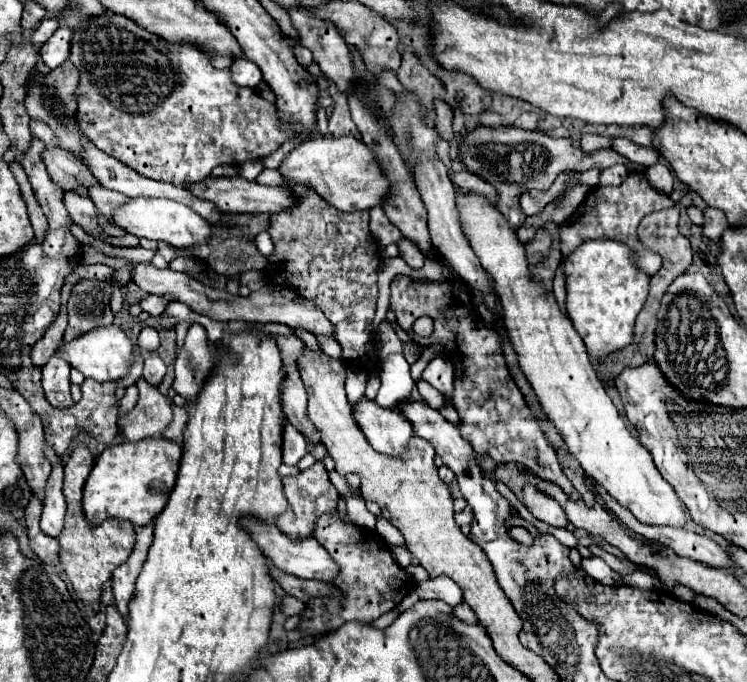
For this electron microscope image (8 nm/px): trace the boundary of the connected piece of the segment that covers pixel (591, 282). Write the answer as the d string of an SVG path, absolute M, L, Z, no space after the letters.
M605 237L585 241L563 259L567 315L587 345L593 359L601 359L619 349L621 343L633 341L633 325L647 301L649 277L633 265L627 245Z

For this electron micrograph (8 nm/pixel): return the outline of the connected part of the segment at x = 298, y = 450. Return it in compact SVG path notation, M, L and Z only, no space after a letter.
M285 421L285 441L281 445L283 451L283 463L285 465L297 465L297 461L307 453L307 441L305 437Z

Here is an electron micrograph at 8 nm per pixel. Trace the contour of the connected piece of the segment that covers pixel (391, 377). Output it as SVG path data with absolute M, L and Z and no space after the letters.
M391 353L381 361L379 367L381 389L377 395L377 403L381 407L397 407L403 399L409 399L413 389L413 379L409 373L409 363L403 353Z

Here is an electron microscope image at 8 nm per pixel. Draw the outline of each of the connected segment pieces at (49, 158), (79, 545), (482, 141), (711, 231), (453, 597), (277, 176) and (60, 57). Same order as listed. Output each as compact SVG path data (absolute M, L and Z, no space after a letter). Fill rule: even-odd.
M47 147L47 151L43 153L43 161L47 165L49 175L63 191L75 191L77 185L91 187L97 183L91 171L85 169L83 161L61 147L55 147L55 149Z
M77 445L65 465L65 479L63 479L63 493L67 499L67 513L65 513L65 527L59 533L59 563L63 565L65 575L69 577L77 597L93 611L99 611L99 599L103 585L111 579L117 565L123 565L133 551L135 545L135 527L129 521L107 519L99 527L91 527L83 517L81 509L81 491L85 485L85 477L93 467L93 457L85 445Z
M483 125L475 127L473 131L467 131L463 135L461 161L467 171L483 177L485 181L489 181L495 187L497 209L503 213L503 217L509 221L509 225L515 231L525 221L525 213L521 213L521 205L519 205L519 197L531 189L547 191L561 171L567 171L567 169L589 171L593 167L603 171L617 163L625 165L627 171L641 169L641 165L631 163L627 157L619 155L615 149L597 149L593 153L585 153L581 147L575 147L571 143L571 139L567 139L567 137L557 139L557 137L549 137L543 131L525 131L525 129L517 129L517 127L495 129L495 127L483 127ZM513 157L517 157L519 163L513 163L515 161Z
M707 209L707 211L705 211L705 225L703 225L705 237L713 239L713 241L719 245L723 231L729 229L729 227L731 227L731 225L727 223L725 213L721 213L719 209Z
M437 577L437 579L427 579L423 583L417 583L415 593L419 595L419 599L441 599L451 607L463 601L459 585L453 583L449 577Z
M263 169L257 179L255 179L259 185L281 185L283 181L283 175L277 171L277 169Z
M59 27L53 37L41 47L41 57L45 61L45 65L49 65L51 69L59 67L67 57L69 57L69 45L71 45L71 33L73 29L69 27Z

